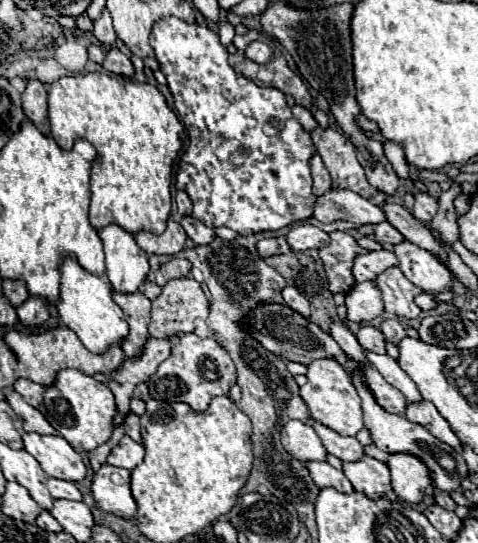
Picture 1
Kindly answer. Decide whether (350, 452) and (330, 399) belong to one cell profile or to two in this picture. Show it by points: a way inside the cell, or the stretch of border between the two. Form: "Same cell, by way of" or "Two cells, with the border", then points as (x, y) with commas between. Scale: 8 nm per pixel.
Two cells, with the border (311, 417), (316, 422), (320, 422), (320, 424), (327, 426), (330, 430), (334, 430), (334, 432), (338, 432), (342, 436), (356, 437)

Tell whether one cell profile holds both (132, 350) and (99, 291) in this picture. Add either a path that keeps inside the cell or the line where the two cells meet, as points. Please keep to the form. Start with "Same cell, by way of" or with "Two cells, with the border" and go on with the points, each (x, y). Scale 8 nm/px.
Two cells, with the border (113, 292), (112, 298), (122, 309), (124, 318), (129, 326), (129, 334), (126, 339), (123, 339), (121, 346)

